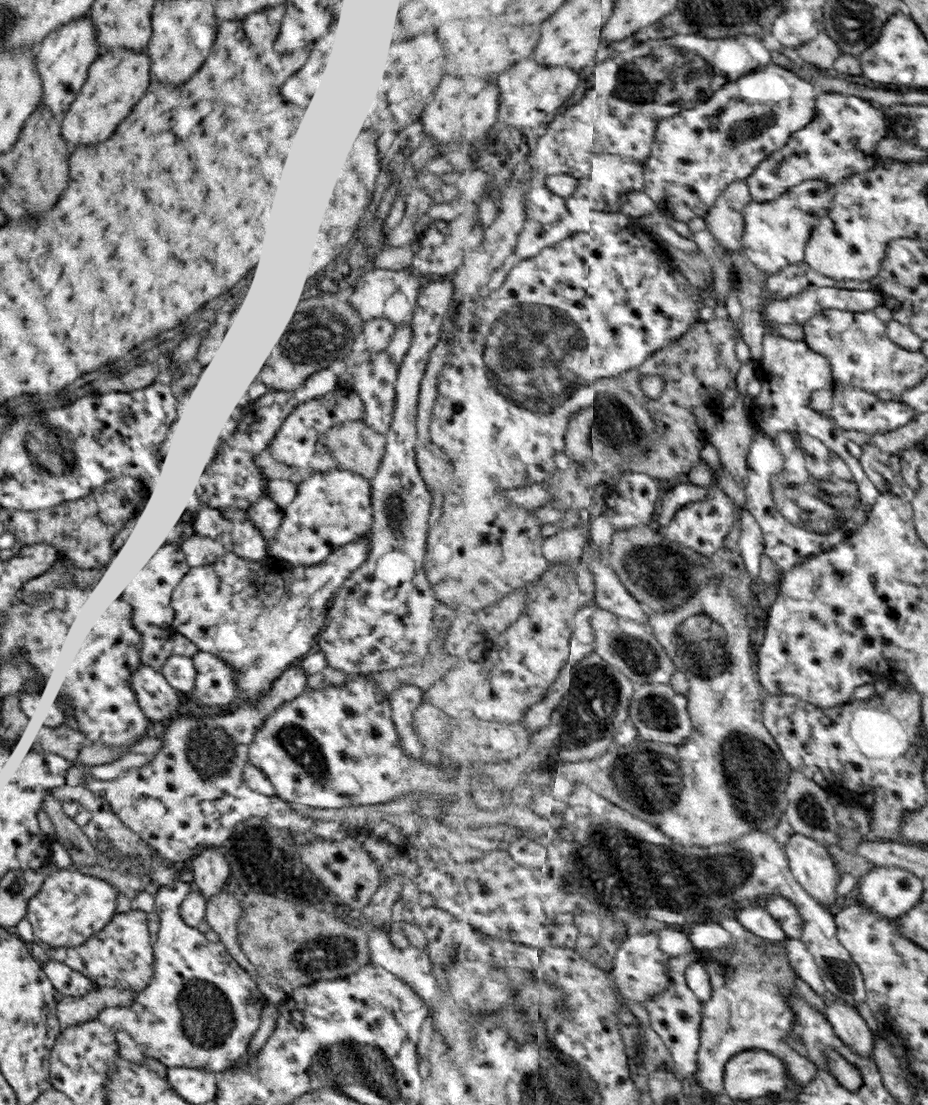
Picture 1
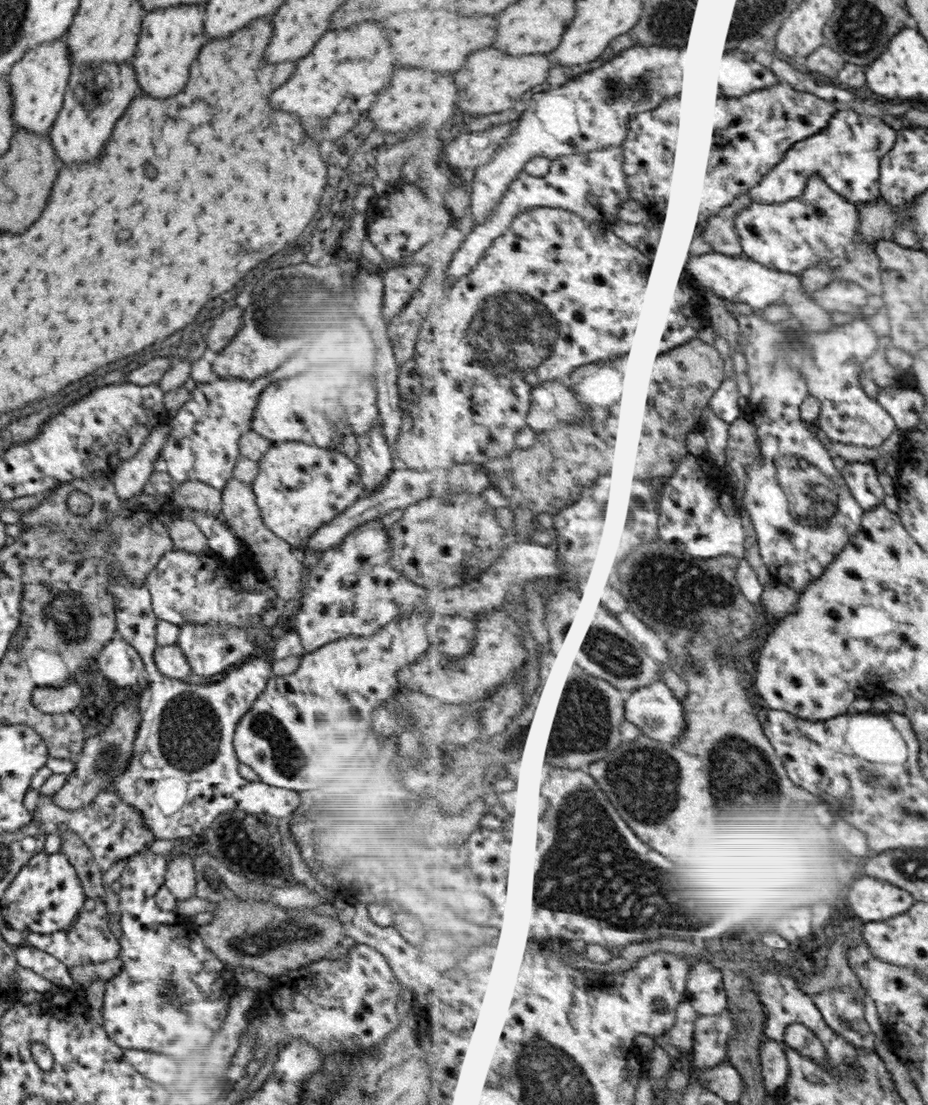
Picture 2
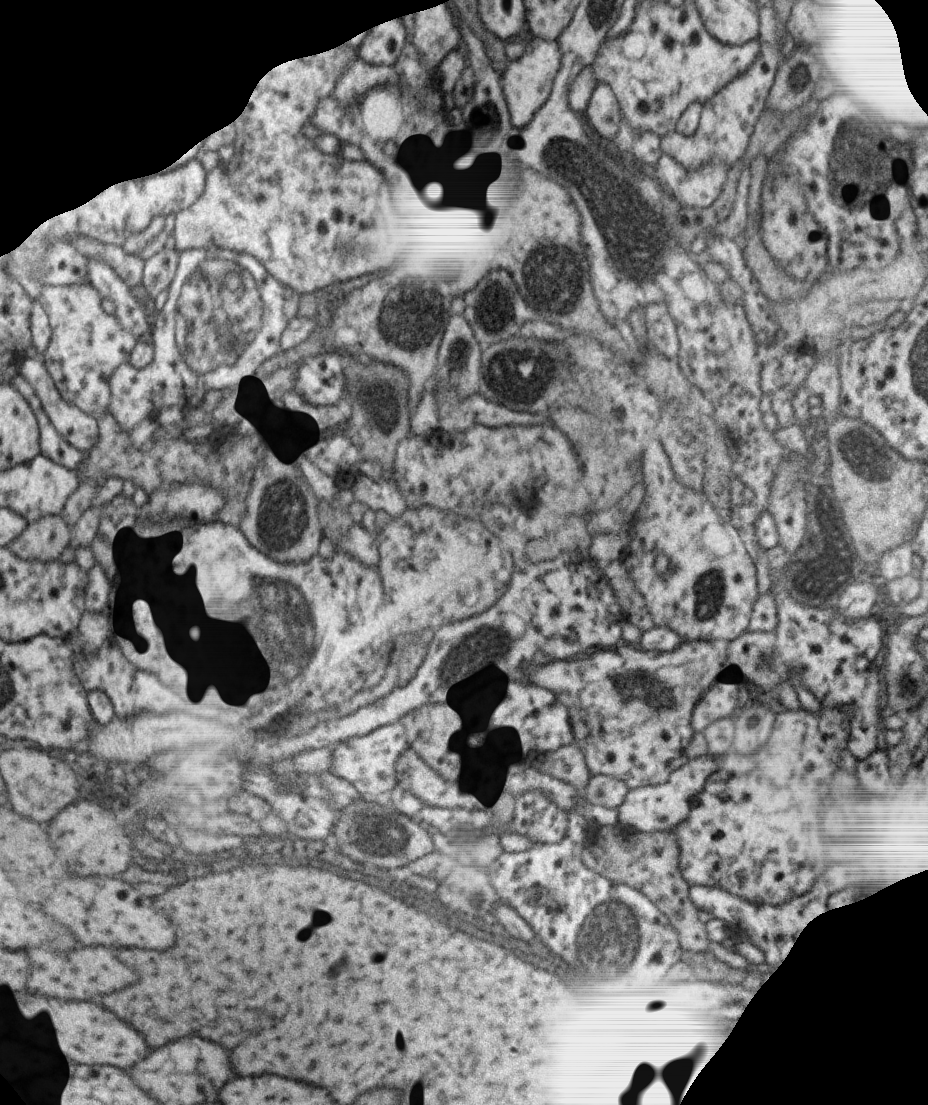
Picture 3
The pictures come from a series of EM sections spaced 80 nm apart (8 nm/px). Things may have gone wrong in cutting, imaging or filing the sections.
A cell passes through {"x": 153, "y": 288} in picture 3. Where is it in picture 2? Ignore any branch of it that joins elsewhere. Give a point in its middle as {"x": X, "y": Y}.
{"x": 863, "y": 479}

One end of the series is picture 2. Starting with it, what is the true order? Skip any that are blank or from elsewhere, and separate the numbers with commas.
2, 1, 3

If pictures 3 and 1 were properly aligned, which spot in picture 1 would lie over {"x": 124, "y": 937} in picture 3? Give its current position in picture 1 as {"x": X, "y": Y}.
{"x": 324, "y": 52}

